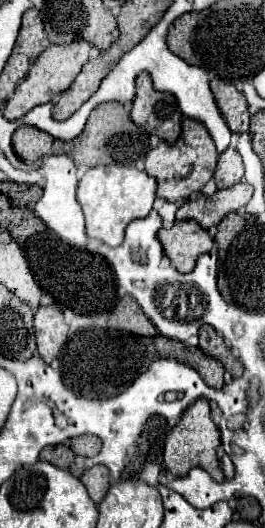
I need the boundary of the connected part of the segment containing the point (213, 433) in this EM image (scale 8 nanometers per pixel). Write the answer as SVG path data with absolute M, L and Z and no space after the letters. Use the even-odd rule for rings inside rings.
M199 398L195 404L191 404L183 412L179 424L167 436L165 450L163 450L165 470L171 472L173 476L187 476L187 472L191 468L199 466L199 468L205 468L215 482L223 482L225 476L223 476L223 470L221 470L219 456L217 456L219 444L221 444L221 434L219 434L219 428L215 426L215 422L211 420L209 402L205 398Z

